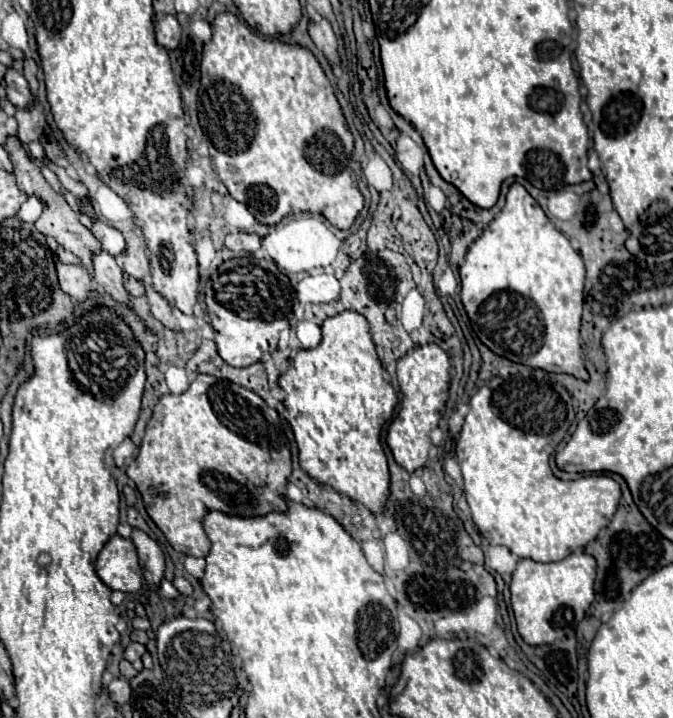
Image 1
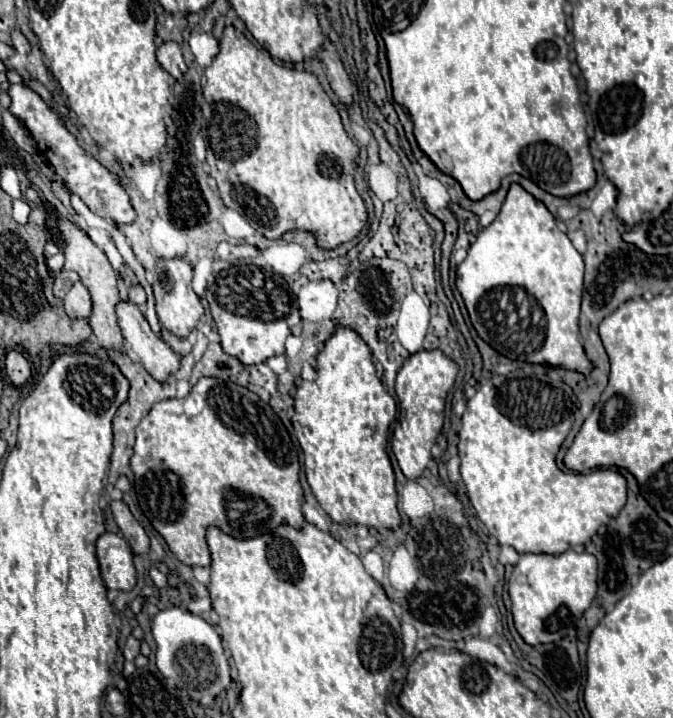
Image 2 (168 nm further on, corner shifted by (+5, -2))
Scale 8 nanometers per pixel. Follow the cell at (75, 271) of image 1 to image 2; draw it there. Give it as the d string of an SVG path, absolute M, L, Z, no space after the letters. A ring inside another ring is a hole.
M75 282L65 296L67 316L73 318L73 320L89 318L91 316L91 306L93 304L91 304L91 298L89 298L89 290L81 282Z

